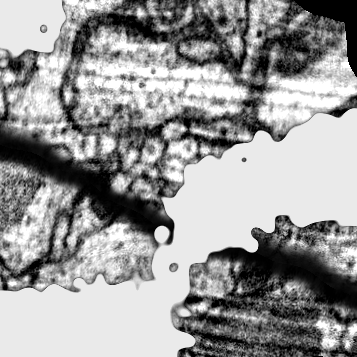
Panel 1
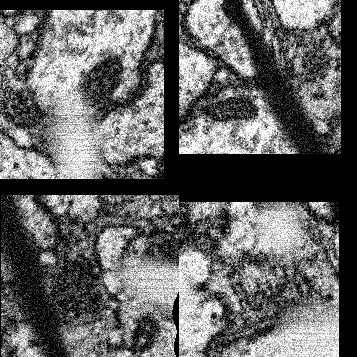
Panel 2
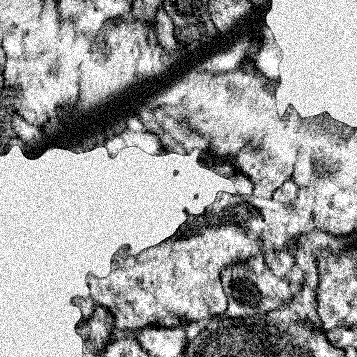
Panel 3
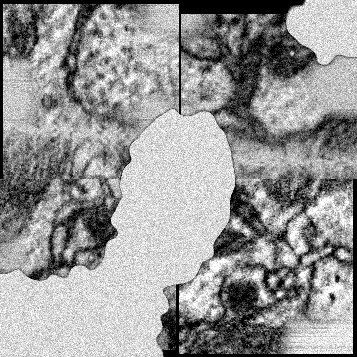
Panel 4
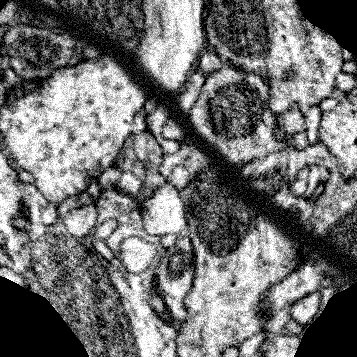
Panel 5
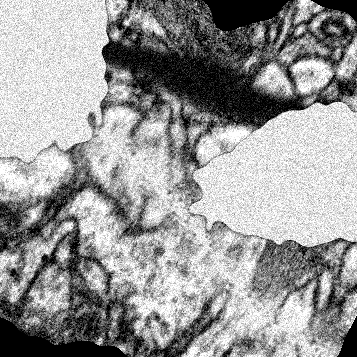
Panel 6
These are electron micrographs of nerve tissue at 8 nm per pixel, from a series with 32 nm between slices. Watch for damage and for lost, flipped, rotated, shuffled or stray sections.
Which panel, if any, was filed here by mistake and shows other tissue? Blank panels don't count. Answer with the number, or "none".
2

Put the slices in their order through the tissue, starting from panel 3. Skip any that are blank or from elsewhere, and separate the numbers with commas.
3, 6, 1, 4, 5

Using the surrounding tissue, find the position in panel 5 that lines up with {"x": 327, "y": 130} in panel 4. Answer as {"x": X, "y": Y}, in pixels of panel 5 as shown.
{"x": 212, "y": 31}

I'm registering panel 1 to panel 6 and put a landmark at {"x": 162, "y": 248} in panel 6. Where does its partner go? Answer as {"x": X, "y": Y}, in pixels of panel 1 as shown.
{"x": 150, "y": 108}

